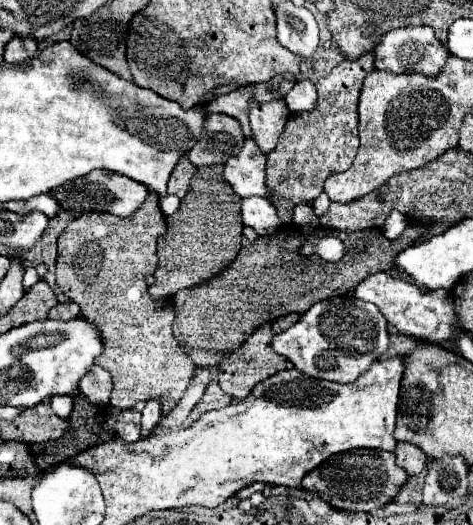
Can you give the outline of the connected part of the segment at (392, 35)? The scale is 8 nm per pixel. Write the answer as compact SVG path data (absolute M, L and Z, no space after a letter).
M401 27L385 33L381 41L373 47L375 69L389 73L429 73L429 77L437 75L445 65L449 51L443 47L431 27Z

